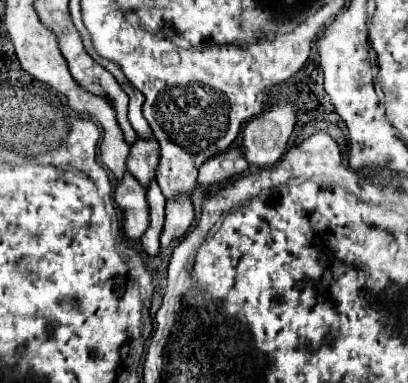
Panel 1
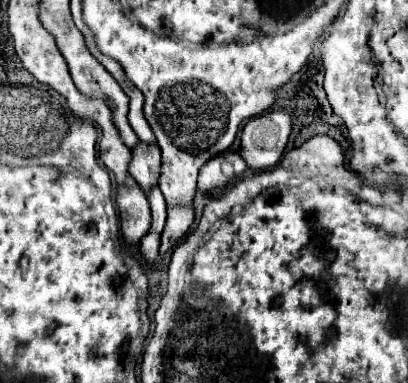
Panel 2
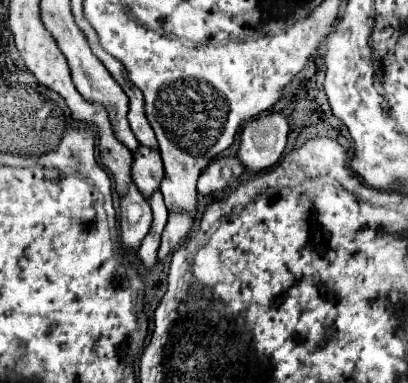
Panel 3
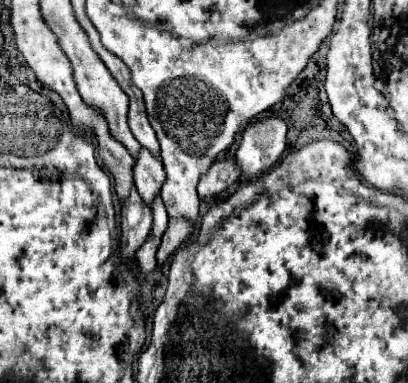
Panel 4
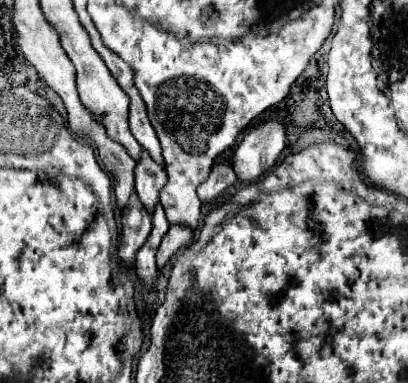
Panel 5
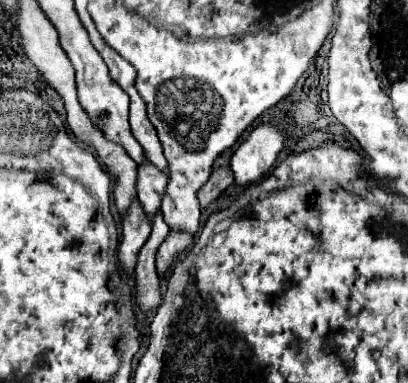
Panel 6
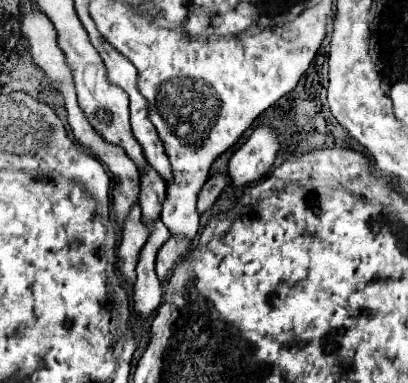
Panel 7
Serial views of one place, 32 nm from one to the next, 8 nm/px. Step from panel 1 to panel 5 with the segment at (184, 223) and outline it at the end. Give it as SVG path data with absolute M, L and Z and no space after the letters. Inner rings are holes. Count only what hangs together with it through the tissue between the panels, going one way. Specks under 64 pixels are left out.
M170 224L170 232L164 236L160 248L158 248L158 254L156 254L156 264L158 264L158 270L162 270L170 258L176 254L176 250L188 246L192 242L192 236L194 232L190 228L184 228L184 224Z

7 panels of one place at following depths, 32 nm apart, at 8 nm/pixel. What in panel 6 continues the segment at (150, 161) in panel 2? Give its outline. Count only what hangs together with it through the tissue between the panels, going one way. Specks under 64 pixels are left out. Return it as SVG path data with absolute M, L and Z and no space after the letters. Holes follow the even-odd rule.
M146 158L144 164L138 166L138 200L144 208L144 212L152 218L160 208L160 198L166 188L168 176L164 172L158 172L158 168Z

